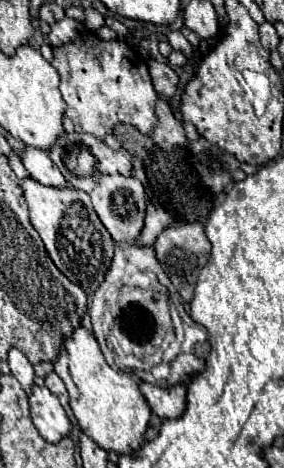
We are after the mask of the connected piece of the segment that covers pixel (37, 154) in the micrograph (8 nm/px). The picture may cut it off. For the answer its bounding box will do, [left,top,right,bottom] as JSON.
[23,146,67,188]

